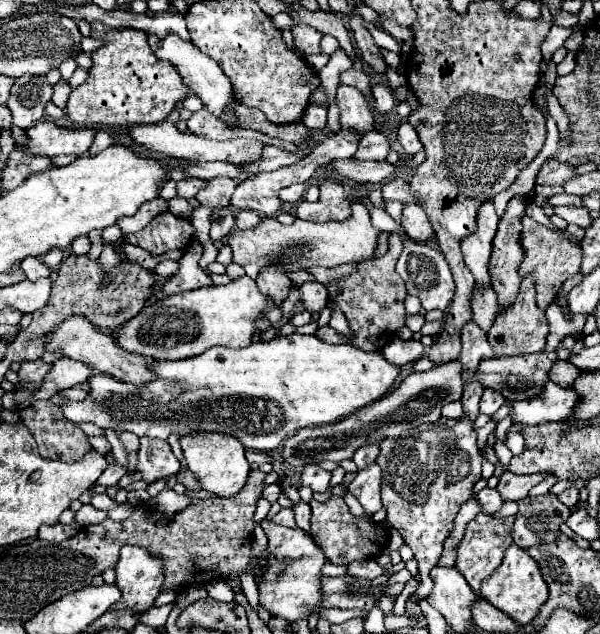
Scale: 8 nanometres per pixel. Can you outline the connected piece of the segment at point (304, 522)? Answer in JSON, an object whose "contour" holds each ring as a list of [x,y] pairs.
{"contour":[[[299,501],[299,503],[295,503],[293,511],[295,511],[295,523],[297,523],[297,527],[299,527],[299,529],[303,529],[305,533],[309,533],[309,517],[311,517],[311,507],[309,507],[307,503]]]}

